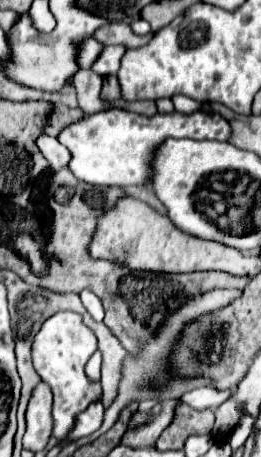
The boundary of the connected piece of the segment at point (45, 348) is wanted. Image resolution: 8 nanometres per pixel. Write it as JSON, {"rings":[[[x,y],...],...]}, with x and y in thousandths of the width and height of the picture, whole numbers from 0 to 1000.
{"rings":[[[218,683],[165,709],[126,748],[126,805],[157,832],[188,836],[203,853],[203,941],[199,956],[222,963],[280,937],[287,915],[356,875],[387,867],[387,840],[341,836],[326,823],[326,796],[372,766],[364,731],[318,709],[318,696],[287,683]]]}

